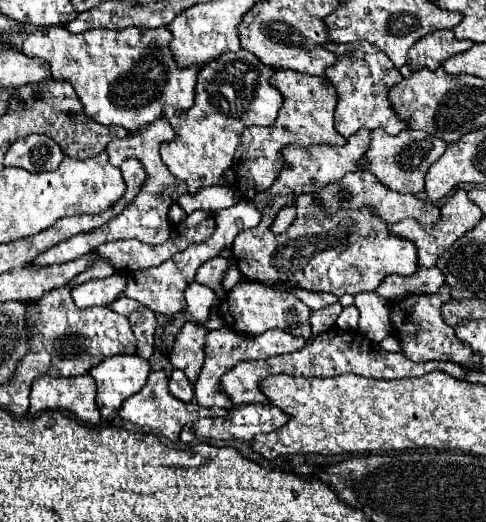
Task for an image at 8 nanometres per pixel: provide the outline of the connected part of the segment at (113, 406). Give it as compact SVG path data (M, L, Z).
M116 355L92 367L90 375L96 381L96 405L102 419L116 413L128 397L136 395L146 385L148 373L150 363L138 355Z

